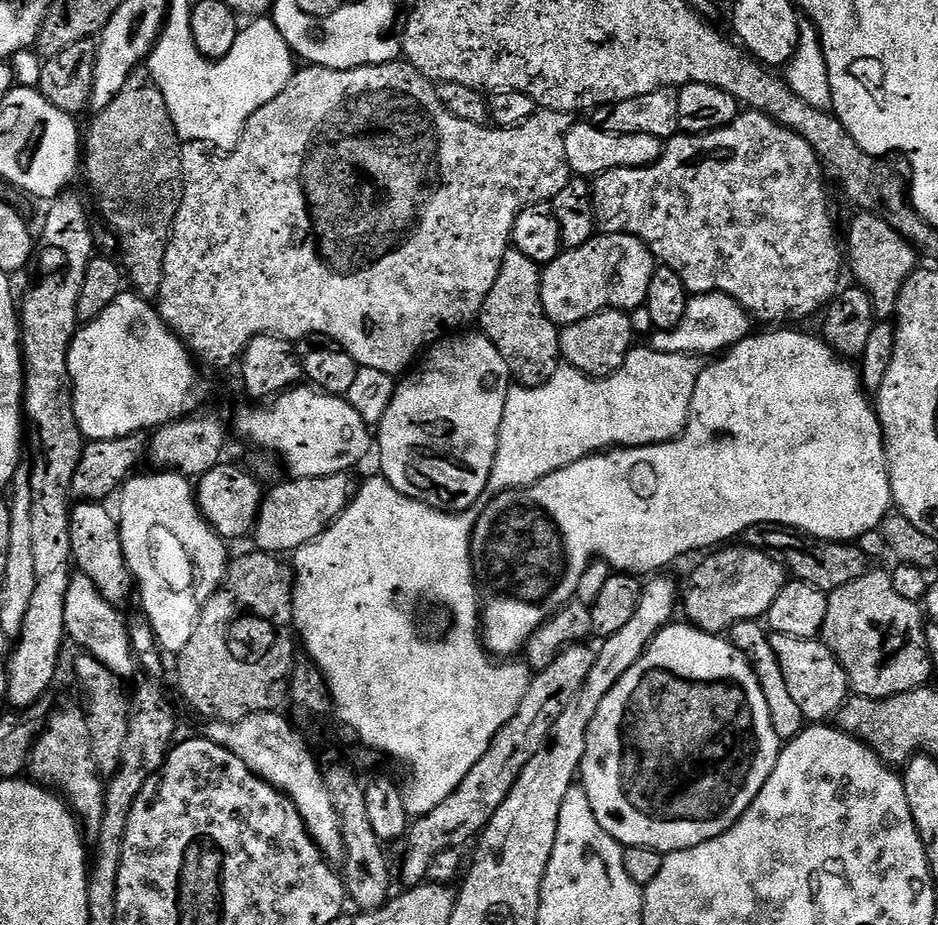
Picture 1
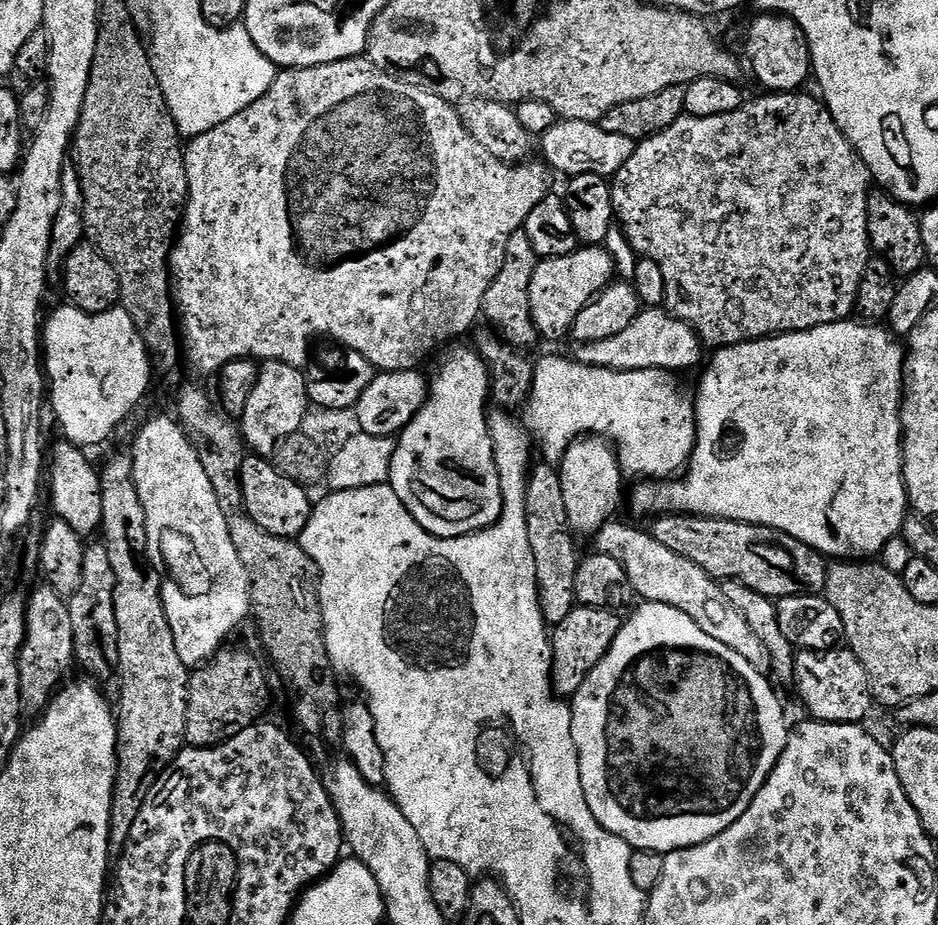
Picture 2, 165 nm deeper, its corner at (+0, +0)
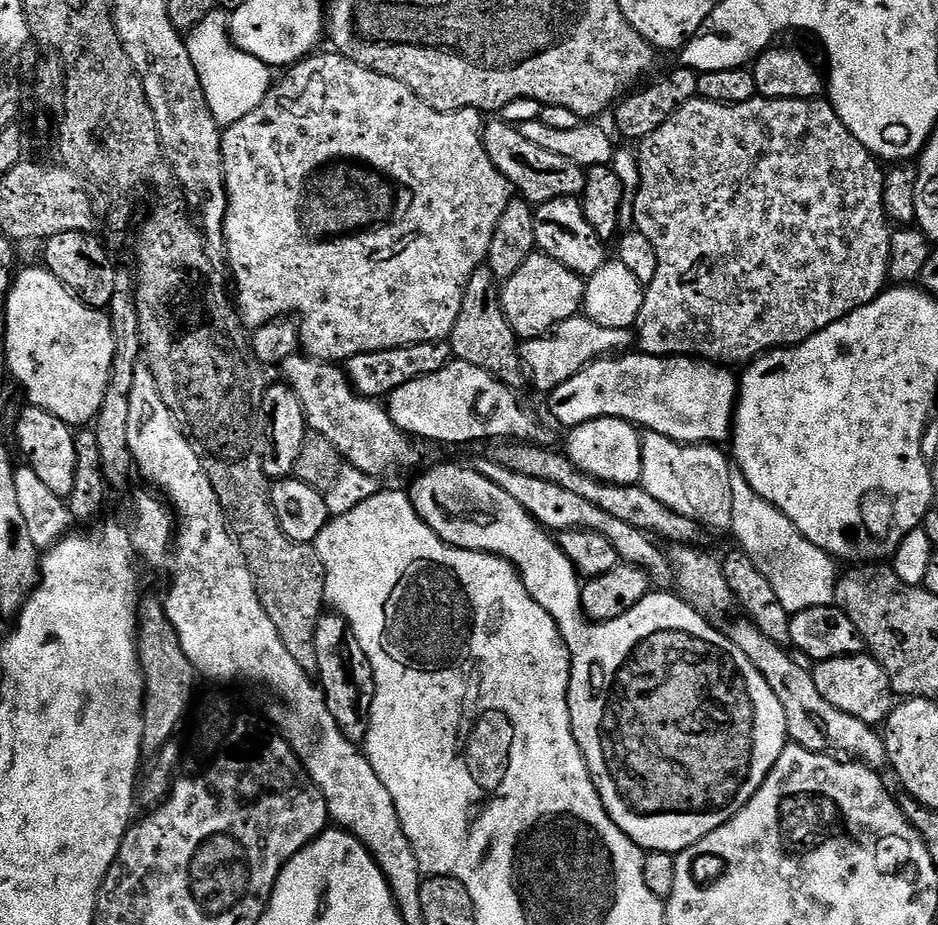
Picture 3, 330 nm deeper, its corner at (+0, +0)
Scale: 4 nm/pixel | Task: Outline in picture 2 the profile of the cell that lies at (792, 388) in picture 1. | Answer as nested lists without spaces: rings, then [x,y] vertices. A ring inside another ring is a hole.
[[[849,318],[805,332],[786,332],[783,336],[770,336],[763,340],[735,344],[719,349],[713,356],[716,357],[709,362],[708,369],[700,380],[700,393],[694,396],[696,448],[692,451],[692,459],[688,461],[686,475],[683,478],[662,480],[648,478],[637,483],[640,485],[630,492],[633,510],[640,516],[648,516],[647,518],[686,512],[689,516],[713,516],[723,520],[761,524],[790,534],[790,538],[798,538],[798,542],[817,548],[826,558],[847,558],[852,562],[864,562],[869,558],[879,557],[886,542],[900,535],[904,518],[910,512],[908,491],[904,485],[904,428],[900,425],[900,402],[904,394],[906,371],[905,345],[893,336],[887,327],[879,323],[867,324],[859,319]]]

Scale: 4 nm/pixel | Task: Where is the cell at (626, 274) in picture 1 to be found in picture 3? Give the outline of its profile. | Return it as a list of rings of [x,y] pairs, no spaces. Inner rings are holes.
[[[534,254],[512,277],[503,281],[500,301],[510,326],[521,341],[533,340],[551,333],[557,324],[577,315],[584,307],[585,277],[566,270],[562,262],[543,254]]]

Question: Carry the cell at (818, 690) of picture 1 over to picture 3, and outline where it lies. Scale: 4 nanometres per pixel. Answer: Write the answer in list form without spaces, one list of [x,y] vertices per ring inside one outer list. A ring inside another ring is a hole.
[[[860,653],[856,656],[819,661],[812,673],[822,698],[838,710],[873,726],[881,725],[888,719],[894,707],[894,693],[886,672],[870,654]]]

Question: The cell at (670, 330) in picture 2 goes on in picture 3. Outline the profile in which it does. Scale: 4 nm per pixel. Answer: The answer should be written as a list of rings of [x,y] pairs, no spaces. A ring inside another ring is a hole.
[[[577,314],[566,318],[566,322],[557,324],[551,333],[526,340],[520,346],[520,361],[530,384],[533,384],[541,394],[547,394],[556,389],[559,384],[574,378],[578,370],[582,370],[595,360],[603,360],[605,356],[615,356],[629,351],[634,344],[633,329],[610,330],[607,326],[598,326],[598,322],[590,322],[590,318]]]

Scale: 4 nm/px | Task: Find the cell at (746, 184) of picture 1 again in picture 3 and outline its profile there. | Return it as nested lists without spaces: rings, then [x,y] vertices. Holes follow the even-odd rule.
[[[697,98],[686,102],[686,106],[682,106],[669,120],[662,122],[662,126],[658,126],[658,130],[654,130],[654,134],[650,134],[646,139],[639,141],[638,155],[640,157],[640,185],[635,200],[631,201],[630,212],[632,208],[632,220],[636,223],[633,224],[635,231],[646,234],[646,238],[650,238],[650,246],[654,246],[654,250],[658,254],[658,274],[654,274],[654,282],[650,282],[645,287],[642,314],[638,314],[638,322],[634,329],[635,335],[638,337],[638,348],[640,344],[639,351],[643,355],[691,356],[702,360],[710,360],[712,363],[721,366],[733,366],[732,364],[744,366],[755,360],[757,356],[762,356],[765,352],[771,352],[773,348],[791,348],[794,344],[809,340],[811,336],[818,334],[826,326],[838,322],[844,316],[849,316],[855,308],[866,306],[876,299],[881,292],[885,291],[886,281],[888,280],[888,255],[890,254],[891,236],[893,234],[888,215],[884,210],[885,173],[882,169],[880,170],[880,167],[882,167],[881,161],[868,152],[866,146],[862,146],[862,142],[855,140],[848,127],[842,122],[842,118],[838,118],[838,114],[832,109],[832,105],[827,99],[766,100],[757,98],[747,100],[741,104],[719,104],[718,102]]]

